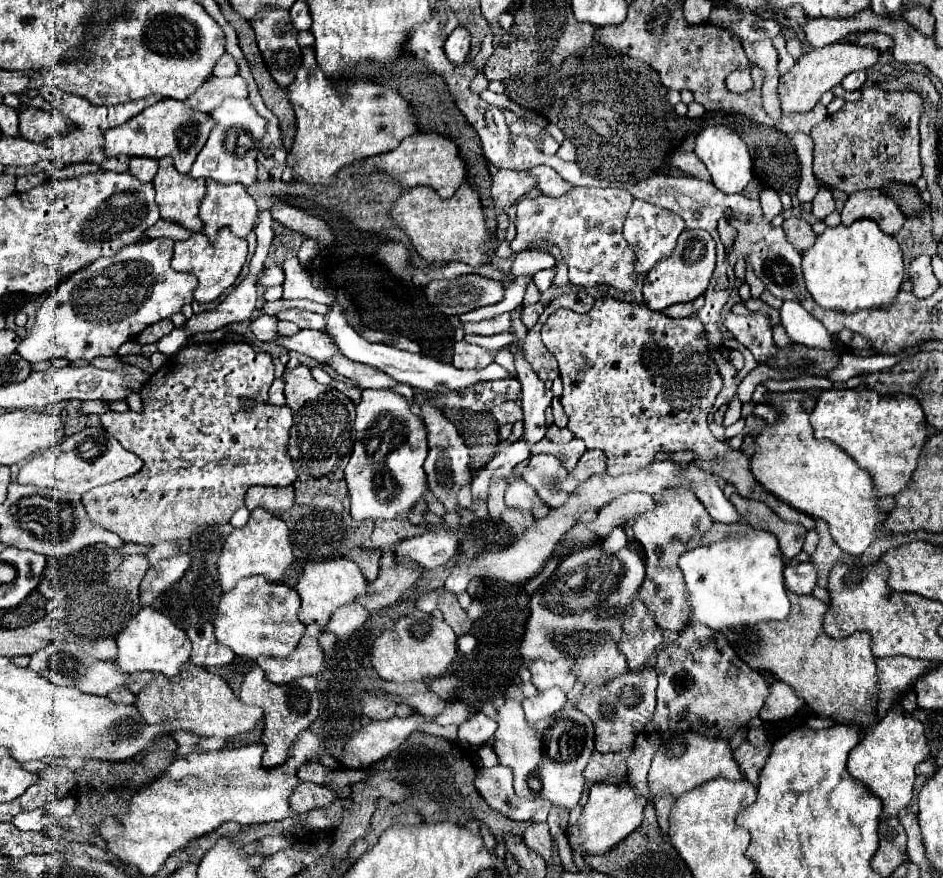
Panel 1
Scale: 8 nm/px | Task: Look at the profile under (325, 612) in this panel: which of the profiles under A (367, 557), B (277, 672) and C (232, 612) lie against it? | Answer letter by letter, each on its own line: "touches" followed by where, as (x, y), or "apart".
A: touches (358, 568)
B: touches (316, 622)
C: touches (299, 606)

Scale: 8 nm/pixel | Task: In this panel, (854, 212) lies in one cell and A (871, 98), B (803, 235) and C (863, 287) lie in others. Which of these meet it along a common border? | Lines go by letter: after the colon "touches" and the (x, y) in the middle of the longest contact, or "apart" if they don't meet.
A: touches (866, 189)
B: apart
C: touches (873, 221)

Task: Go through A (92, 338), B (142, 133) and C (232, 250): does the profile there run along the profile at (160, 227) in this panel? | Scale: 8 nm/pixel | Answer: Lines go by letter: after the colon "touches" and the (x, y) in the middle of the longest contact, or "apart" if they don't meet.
A: touches (162, 237)
B: apart
C: touches (184, 239)

